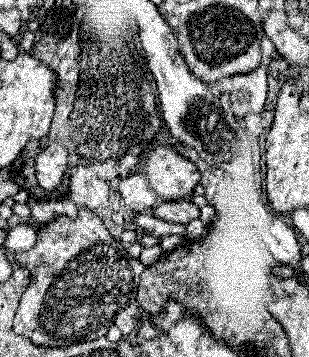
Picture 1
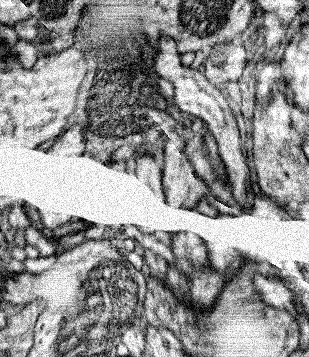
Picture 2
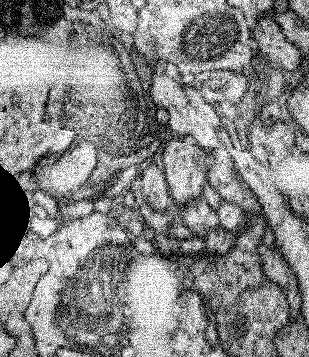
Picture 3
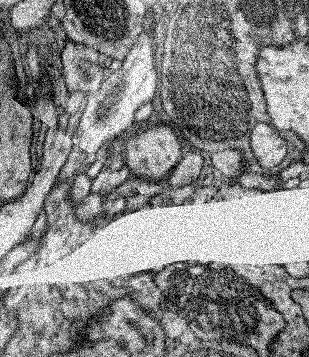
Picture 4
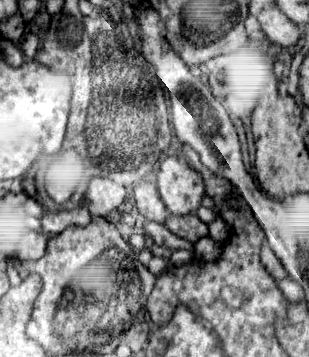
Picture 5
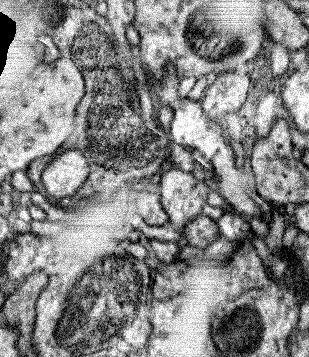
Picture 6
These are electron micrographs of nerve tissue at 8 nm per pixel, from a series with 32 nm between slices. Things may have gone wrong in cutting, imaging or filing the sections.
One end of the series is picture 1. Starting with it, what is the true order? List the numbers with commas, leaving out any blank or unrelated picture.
1, 5, 4, 3, 2, 6

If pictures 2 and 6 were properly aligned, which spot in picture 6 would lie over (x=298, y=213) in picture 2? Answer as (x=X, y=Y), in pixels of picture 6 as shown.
(x=294, y=213)

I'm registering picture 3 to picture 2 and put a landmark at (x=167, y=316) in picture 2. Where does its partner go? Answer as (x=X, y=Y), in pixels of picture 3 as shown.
(x=184, y=277)

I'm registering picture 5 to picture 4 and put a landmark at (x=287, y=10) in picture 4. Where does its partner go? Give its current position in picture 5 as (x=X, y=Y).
(x=46, y=29)

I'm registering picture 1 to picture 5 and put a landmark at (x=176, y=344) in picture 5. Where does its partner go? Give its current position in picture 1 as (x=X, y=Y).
(x=164, y=331)

